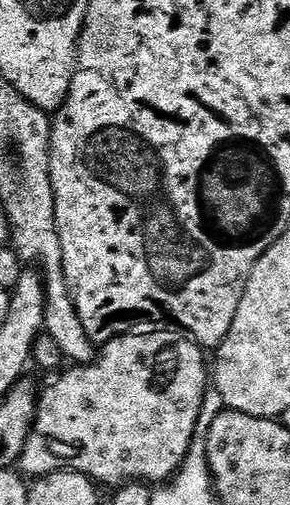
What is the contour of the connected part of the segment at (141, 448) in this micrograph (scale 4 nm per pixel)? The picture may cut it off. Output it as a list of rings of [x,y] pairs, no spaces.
[[[159,331],[150,335],[123,335],[121,339],[112,339],[103,344],[102,354],[91,365],[76,365],[68,371],[48,392],[38,399],[36,421],[32,426],[32,433],[26,443],[18,467],[25,476],[43,477],[56,471],[77,471],[88,475],[97,484],[119,489],[125,483],[143,483],[145,485],[164,485],[169,482],[184,464],[189,451],[193,450],[192,438],[196,435],[196,426],[200,423],[200,414],[204,411],[204,394],[210,391],[210,367],[204,364],[205,352],[195,339],[180,335],[175,331]]]

